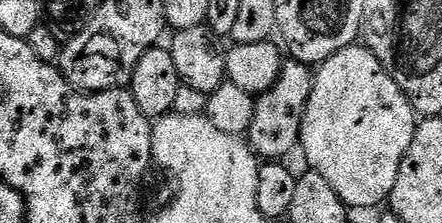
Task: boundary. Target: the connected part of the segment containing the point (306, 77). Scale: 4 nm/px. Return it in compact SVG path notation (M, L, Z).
M293 58L283 63L280 78L276 78L274 85L254 101L248 143L255 156L266 162L278 162L286 158L293 148L295 151L299 147L304 110L308 106L313 85L314 72L307 65Z

